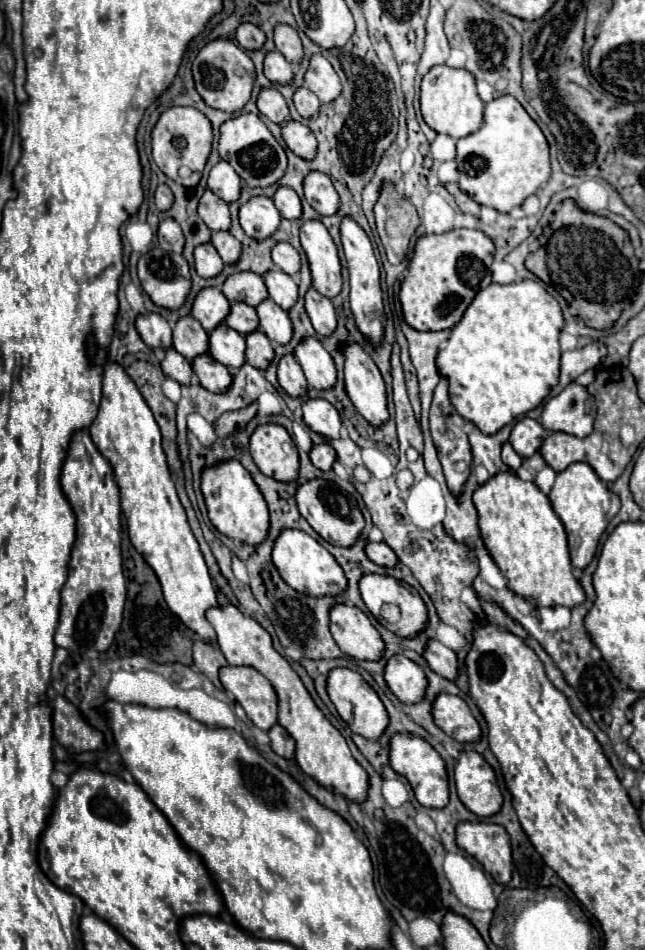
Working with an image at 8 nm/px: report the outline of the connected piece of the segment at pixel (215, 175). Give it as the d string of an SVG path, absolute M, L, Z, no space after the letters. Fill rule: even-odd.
M219 160L211 172L209 172L209 178L207 178L207 188L219 196L221 200L225 200L227 204L231 200L237 200L239 198L239 192L241 192L241 180L237 176L237 172L225 162L225 160Z

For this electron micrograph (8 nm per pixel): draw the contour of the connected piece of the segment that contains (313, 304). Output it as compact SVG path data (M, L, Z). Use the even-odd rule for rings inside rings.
M313 286L305 294L305 310L311 318L313 328L319 334L329 336L335 330L335 308L333 308L331 300L327 296L319 294Z

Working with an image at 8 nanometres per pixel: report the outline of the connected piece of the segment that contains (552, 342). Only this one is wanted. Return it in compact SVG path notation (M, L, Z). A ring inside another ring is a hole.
M533 280L515 284L489 284L469 304L459 324L451 328L449 340L437 352L437 372L449 382L449 398L455 410L473 422L483 434L495 434L517 416L537 408L559 380L559 332L563 314L559 302Z

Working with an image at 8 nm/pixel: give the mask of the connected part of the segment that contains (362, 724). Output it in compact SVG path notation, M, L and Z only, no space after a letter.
M333 668L327 676L327 694L329 694L333 706L337 708L339 716L347 722L347 726L355 734L361 734L369 740L377 740L383 734L383 730L387 728L387 722L389 722L387 710L385 710L383 702L379 700L377 692L363 680L363 676L359 672L349 670L349 668Z

